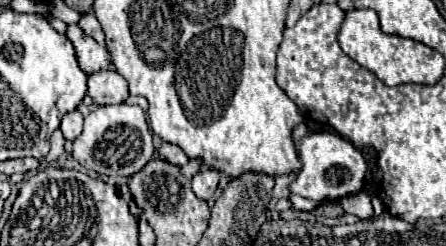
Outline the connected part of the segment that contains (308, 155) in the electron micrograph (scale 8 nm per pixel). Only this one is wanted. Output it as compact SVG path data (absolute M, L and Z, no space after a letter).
M322 130L309 133L301 139L299 145L301 169L295 181L289 185L291 193L301 195L313 201L339 201L347 195L359 193L363 187L367 163L365 157L347 141L345 137L333 131Z

